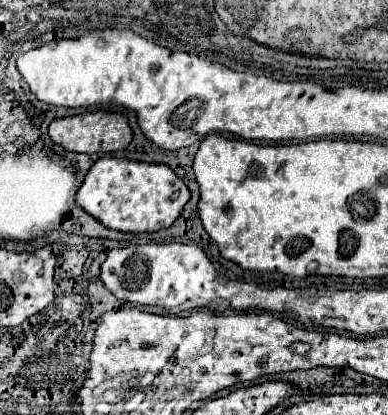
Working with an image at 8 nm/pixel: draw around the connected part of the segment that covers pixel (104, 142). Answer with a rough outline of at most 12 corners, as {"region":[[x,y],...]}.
{"region":[[104,110],[56,118],[48,134],[86,154],[124,150],[128,118]]}

